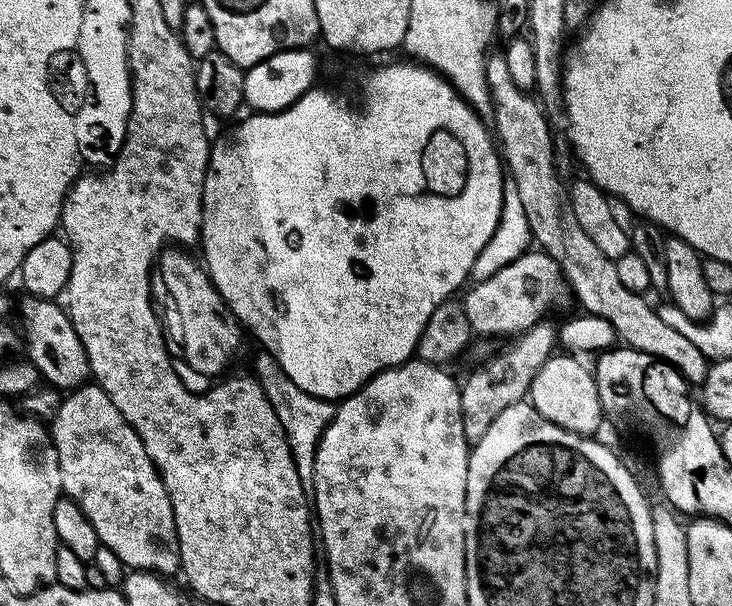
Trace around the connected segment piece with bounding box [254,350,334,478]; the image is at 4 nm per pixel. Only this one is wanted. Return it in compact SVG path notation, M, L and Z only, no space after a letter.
M263 350L257 353L256 369L254 369L256 380L262 386L270 406L274 406L274 414L278 414L278 422L284 427L292 456L296 459L296 469L300 471L301 477L311 477L312 455L316 452L316 441L320 439L324 427L332 420L333 401L314 398L298 390L298 386L290 382L288 375L280 369L278 362L274 362L270 353Z

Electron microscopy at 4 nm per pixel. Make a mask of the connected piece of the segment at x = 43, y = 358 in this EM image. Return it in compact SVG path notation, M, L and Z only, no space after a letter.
M25 295L20 304L20 316L24 319L22 340L28 343L26 360L40 372L45 385L56 390L75 390L89 379L88 359L72 323L68 321L67 311L59 308L59 303L50 300L37 300Z

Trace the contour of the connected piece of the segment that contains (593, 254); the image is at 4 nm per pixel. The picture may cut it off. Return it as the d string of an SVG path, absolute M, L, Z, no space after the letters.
M503 55L487 57L484 79L488 82L490 117L492 116L490 124L498 141L498 150L507 175L514 186L518 186L518 198L522 198L532 240L540 243L537 245L560 263L560 269L564 272L575 299L578 302L580 300L587 315L610 322L617 337L627 347L664 359L685 377L689 385L700 386L707 376L710 365L708 357L702 354L702 350L698 350L698 346L694 346L694 342L690 342L690 338L685 338L683 334L678 334L678 330L666 326L666 322L658 318L656 308L648 305L641 293L627 289L622 284L618 278L616 261L602 254L593 239L575 220L566 203L565 191L560 190L560 180L556 177L552 136L548 130L548 122L540 110L541 105L527 91L514 86Z

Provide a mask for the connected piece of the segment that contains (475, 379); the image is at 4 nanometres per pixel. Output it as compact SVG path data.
M537 322L524 329L515 337L509 348L501 350L497 356L480 364L460 384L460 401L462 402L462 426L469 442L475 442L486 434L490 422L506 410L506 406L521 403L529 395L532 378L540 367L554 355L557 347L557 325L549 322Z

